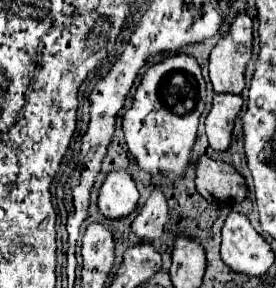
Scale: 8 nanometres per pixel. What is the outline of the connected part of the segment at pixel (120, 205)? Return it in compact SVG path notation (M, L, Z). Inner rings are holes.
M110 171L98 195L98 209L106 219L122 219L136 211L138 189L126 171Z

